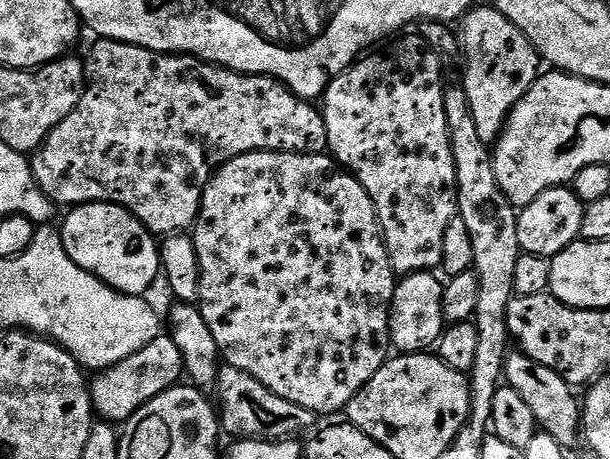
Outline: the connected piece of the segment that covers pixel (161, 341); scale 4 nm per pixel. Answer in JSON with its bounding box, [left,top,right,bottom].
[91,334,183,422]

